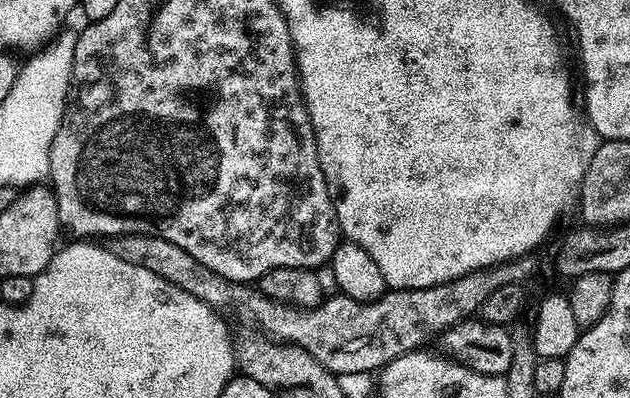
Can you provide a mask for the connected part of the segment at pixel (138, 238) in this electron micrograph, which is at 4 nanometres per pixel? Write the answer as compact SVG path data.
M118 233L107 238L106 248L110 253L118 255L118 259L126 259L126 263L146 267L153 277L161 277L182 287L197 297L201 306L217 311L237 309L253 317L267 336L310 351L310 355L314 355L322 367L337 375L354 371L375 374L404 353L419 350L423 341L431 337L432 340L439 338L441 333L459 321L469 320L479 314L486 299L490 299L498 287L506 283L527 282L527 277L532 272L535 274L538 269L535 256L525 255L467 273L434 287L386 291L370 303L355 301L343 295L328 295L321 305L308 308L274 301L251 284L226 279L210 271L210 267L198 263L198 259L194 259L190 251L178 247L178 243L170 243L170 239L156 237L153 233Z

